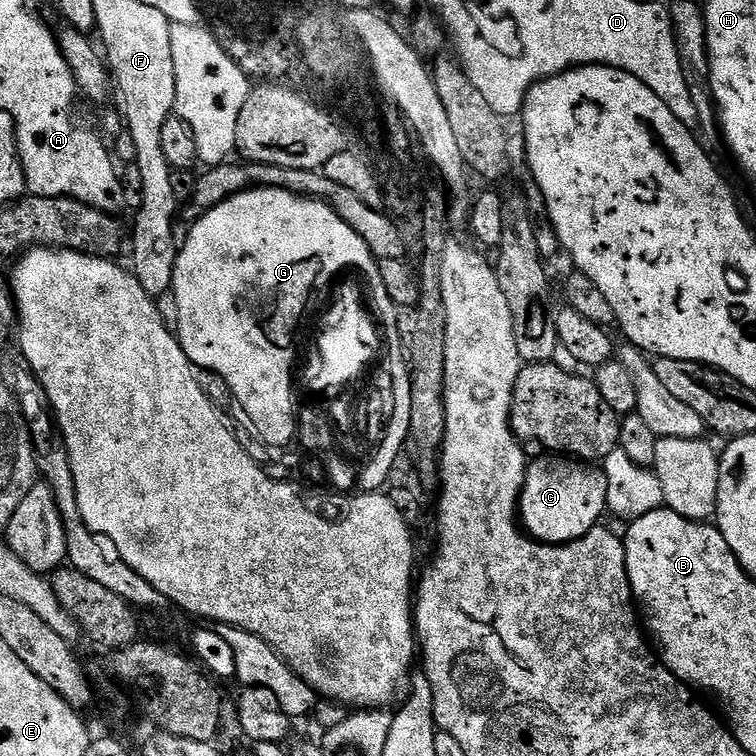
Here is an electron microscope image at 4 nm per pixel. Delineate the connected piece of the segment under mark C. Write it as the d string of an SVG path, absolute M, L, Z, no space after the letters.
M544 454L541 460L536 460L528 468L528 473L523 473L522 487L518 492L518 520L522 525L523 531L534 540L539 540L542 544L568 544L571 540L578 539L579 536L585 536L591 528L597 527L601 523L600 515L605 515L608 506L608 484L604 481L603 475L596 472L587 463L581 462L575 458L565 458L560 454Z

